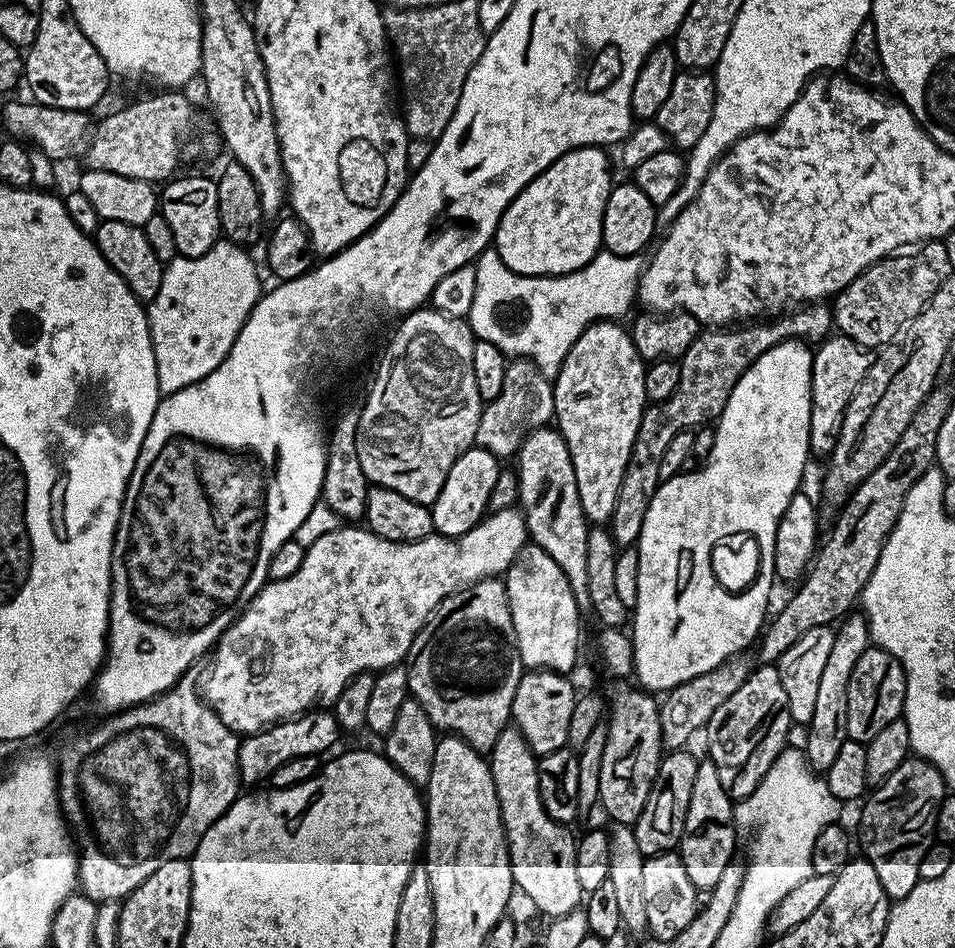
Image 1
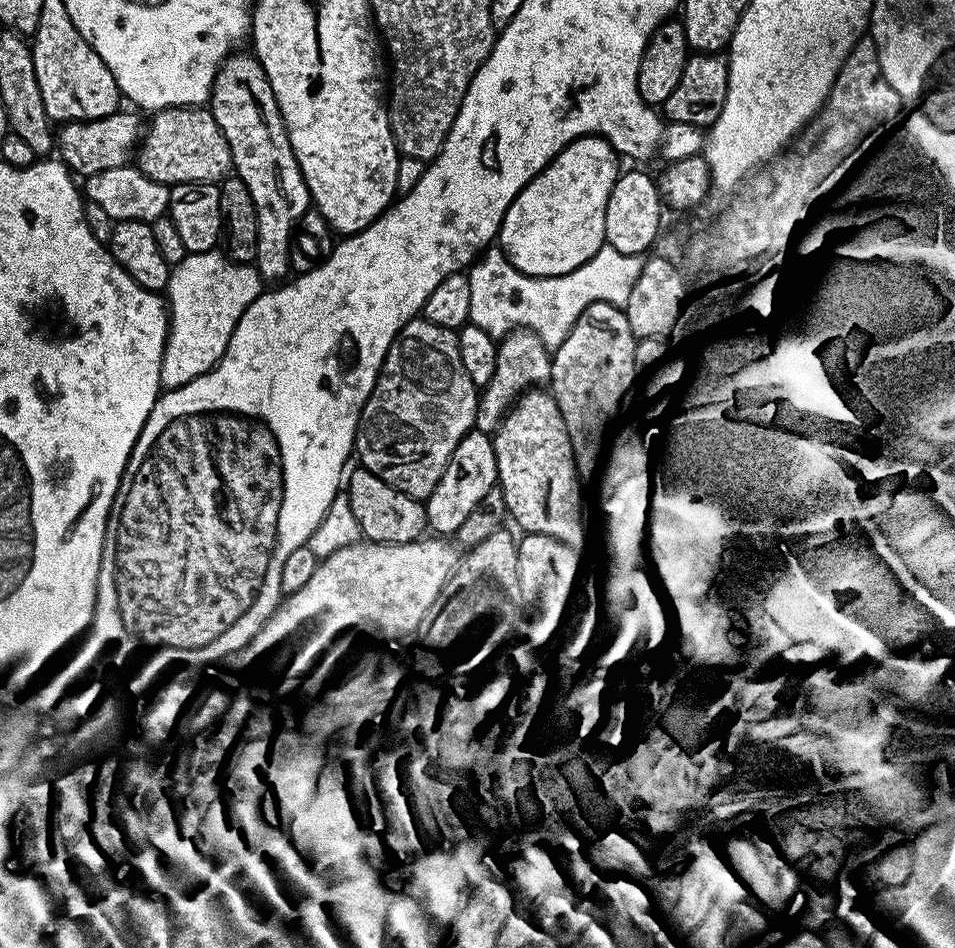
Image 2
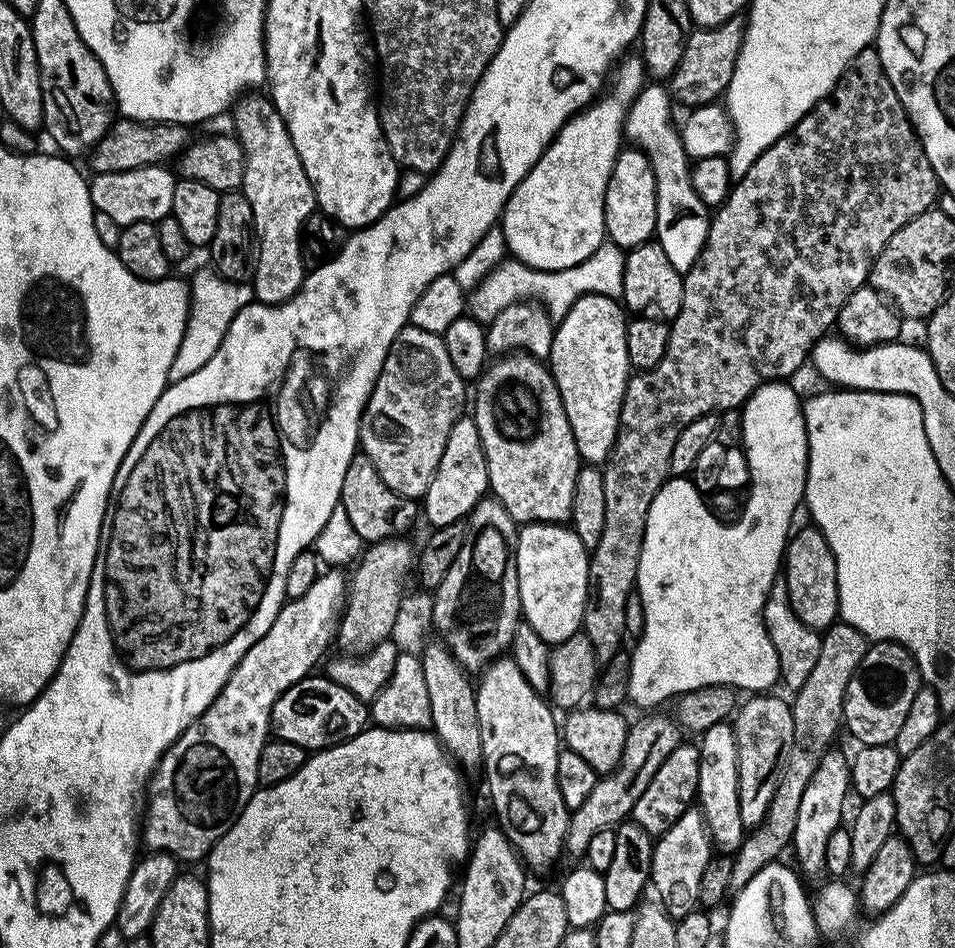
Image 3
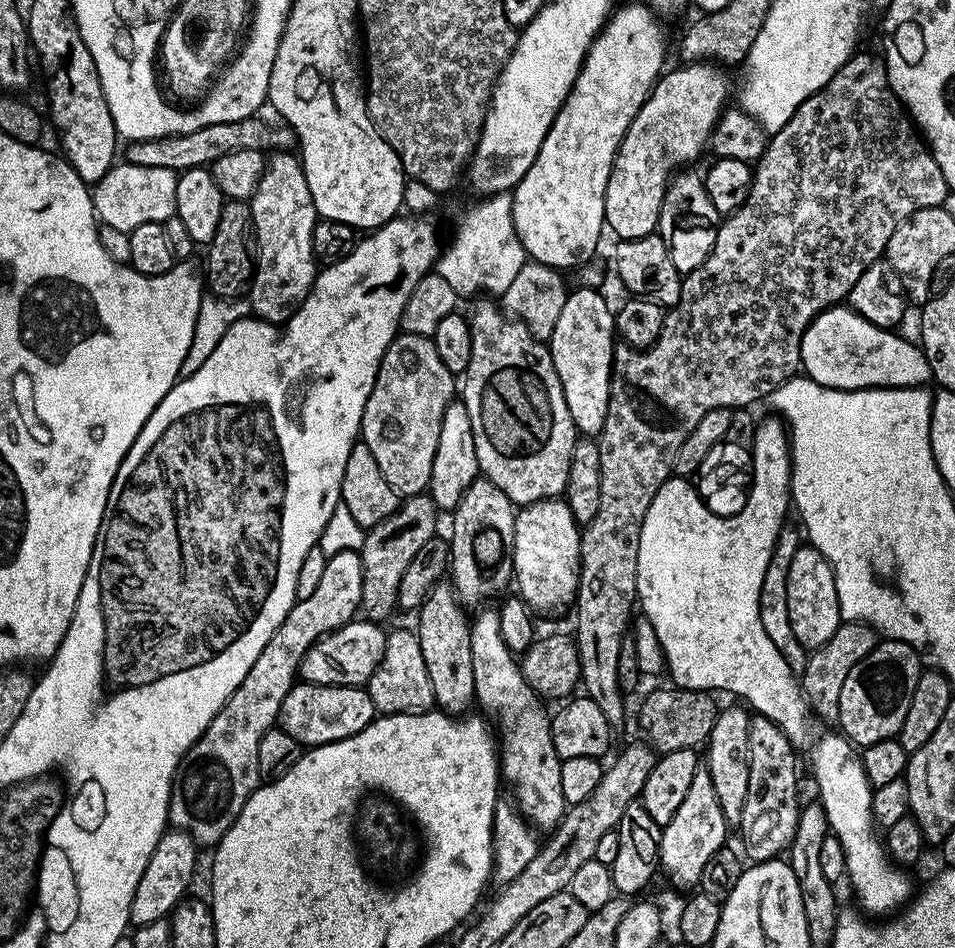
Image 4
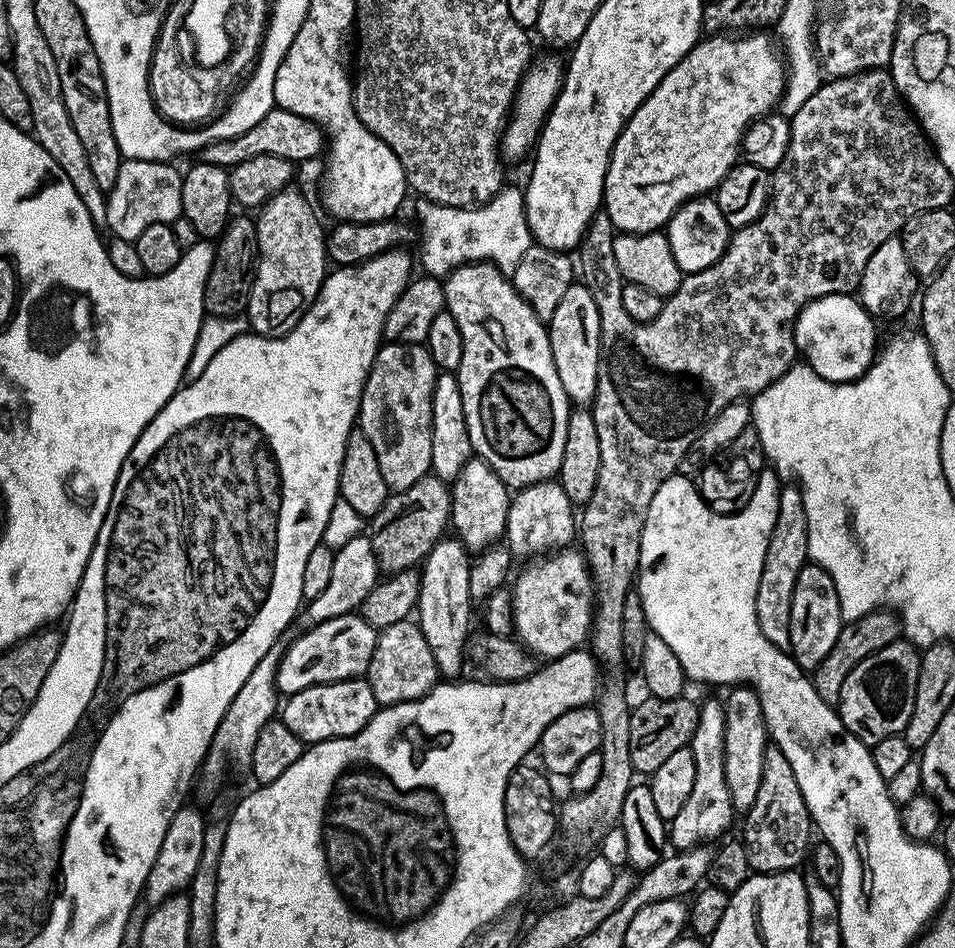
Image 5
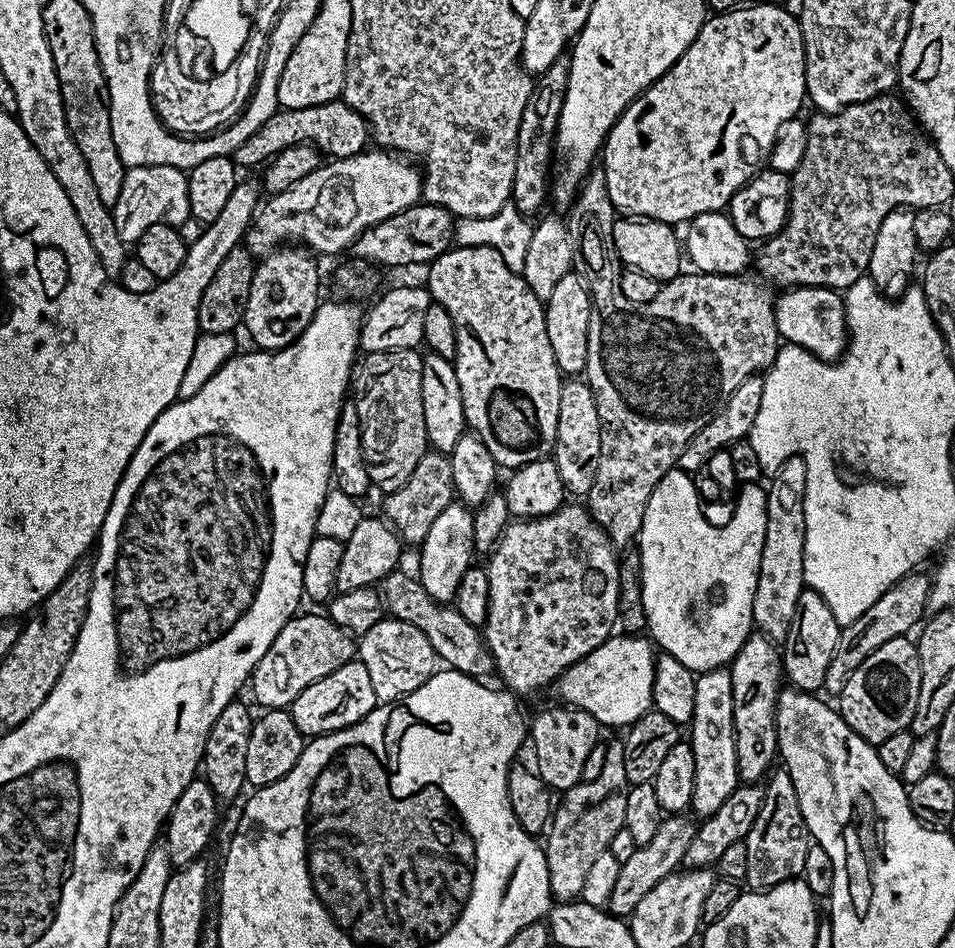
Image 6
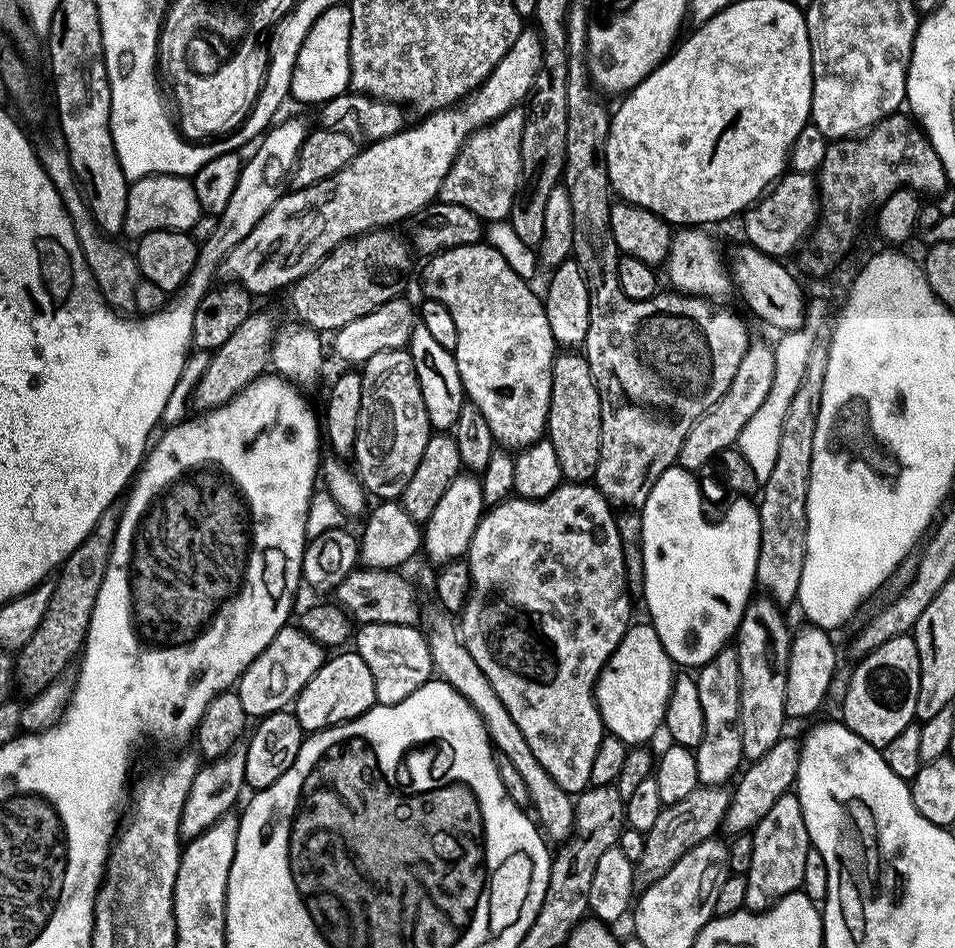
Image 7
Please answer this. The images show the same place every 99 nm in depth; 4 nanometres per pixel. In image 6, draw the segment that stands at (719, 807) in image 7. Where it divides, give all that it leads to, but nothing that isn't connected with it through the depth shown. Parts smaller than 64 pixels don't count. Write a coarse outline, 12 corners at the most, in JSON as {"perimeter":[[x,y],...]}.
{"perimeter":[[665,815],[620,865],[606,905],[631,917],[684,864],[698,827]]}

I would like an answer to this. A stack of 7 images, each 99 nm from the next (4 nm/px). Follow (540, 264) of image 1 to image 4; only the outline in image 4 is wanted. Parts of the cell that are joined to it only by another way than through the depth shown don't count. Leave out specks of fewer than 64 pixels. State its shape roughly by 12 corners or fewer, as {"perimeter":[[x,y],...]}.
{"perimeter":[[647,3],[596,36],[514,230],[535,263],[587,265],[622,138],[665,71]]}

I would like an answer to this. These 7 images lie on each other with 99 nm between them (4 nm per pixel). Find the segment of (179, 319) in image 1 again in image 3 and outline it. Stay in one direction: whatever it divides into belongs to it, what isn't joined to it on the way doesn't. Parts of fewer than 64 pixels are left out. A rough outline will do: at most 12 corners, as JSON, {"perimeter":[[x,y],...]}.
{"perimeter":[[211,267],[191,277],[188,321],[169,381],[214,358],[248,284]]}

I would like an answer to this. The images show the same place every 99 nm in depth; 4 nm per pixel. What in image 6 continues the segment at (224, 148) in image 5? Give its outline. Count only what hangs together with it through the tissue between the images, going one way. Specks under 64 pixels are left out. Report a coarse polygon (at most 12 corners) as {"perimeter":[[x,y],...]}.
{"perimeter":[[340,98],[280,108],[236,147],[241,169],[312,144],[341,160],[369,147],[370,129]]}

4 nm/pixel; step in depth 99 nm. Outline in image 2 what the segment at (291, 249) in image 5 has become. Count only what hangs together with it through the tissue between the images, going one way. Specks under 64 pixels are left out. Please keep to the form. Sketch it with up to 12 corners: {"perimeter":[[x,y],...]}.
{"perimeter":[[251,51],[220,63],[210,107],[258,210],[254,267],[280,282],[310,197]]}

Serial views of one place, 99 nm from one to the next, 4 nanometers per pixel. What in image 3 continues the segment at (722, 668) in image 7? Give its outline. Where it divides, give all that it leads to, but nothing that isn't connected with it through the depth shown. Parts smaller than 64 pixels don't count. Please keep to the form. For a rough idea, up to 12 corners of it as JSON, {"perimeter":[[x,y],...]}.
{"perimeter":[[689,810],[655,841],[651,887],[673,921],[697,911],[714,855]]}

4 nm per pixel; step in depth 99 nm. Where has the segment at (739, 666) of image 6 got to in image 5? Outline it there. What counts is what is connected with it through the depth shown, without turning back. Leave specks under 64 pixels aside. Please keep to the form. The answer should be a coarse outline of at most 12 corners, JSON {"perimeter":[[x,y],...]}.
{"perimeter":[[760,695],[723,697],[726,786],[737,813],[758,798],[770,746]]}

